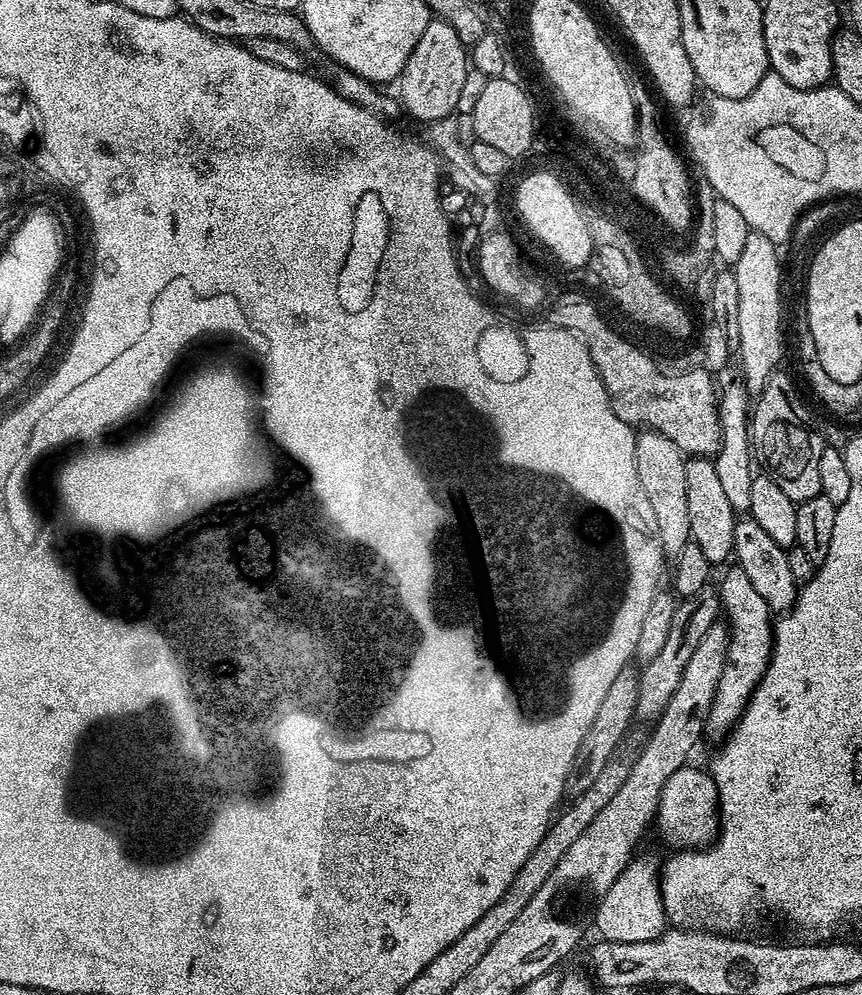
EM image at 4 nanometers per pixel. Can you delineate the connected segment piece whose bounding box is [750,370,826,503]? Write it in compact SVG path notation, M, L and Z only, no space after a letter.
M777 370L772 373L768 379L766 386L757 395L752 406L750 416L750 442L755 453L760 456L763 462L769 466L769 475L773 480L778 482L778 486L785 491L785 495L789 496L791 501L800 503L808 501L820 495L821 482L819 481L819 459L822 456L822 450L826 447L826 440L816 432L810 432L801 422L800 418L788 400L788 394L784 390L786 380L783 371Z

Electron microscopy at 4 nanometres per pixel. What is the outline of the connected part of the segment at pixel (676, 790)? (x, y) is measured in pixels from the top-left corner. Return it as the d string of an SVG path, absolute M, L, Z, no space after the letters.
M687 764L670 774L659 796L656 826L678 848L705 847L715 840L719 832L720 795L711 773Z

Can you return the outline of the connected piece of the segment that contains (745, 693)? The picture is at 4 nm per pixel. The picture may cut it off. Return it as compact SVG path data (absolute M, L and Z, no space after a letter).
M738 566L724 576L724 581L718 584L720 607L727 623L730 625L728 638L728 660L724 663L722 678L718 678L716 693L706 719L706 732L710 736L727 737L736 726L736 721L748 707L748 699L754 694L760 680L766 674L768 663L772 657L772 642L774 639L774 620L768 611L766 602L762 602L762 594L754 590L750 578Z

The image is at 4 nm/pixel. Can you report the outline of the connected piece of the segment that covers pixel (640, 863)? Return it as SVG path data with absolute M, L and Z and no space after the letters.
M633 857L622 874L599 902L594 913L594 928L603 939L618 942L653 941L668 927L664 898L660 890L660 864L648 857Z

